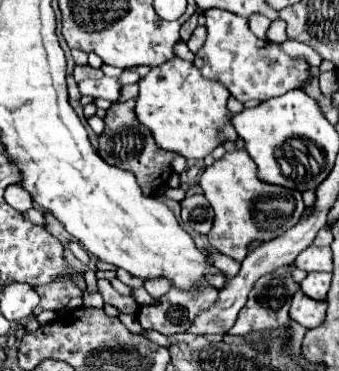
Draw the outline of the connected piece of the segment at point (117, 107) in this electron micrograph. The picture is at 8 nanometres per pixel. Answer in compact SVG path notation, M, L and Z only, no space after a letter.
M134 99L126 101L126 103L114 103L108 111L106 111L106 117L104 117L104 133L100 135L100 147L98 147L98 153L100 157L110 163L110 165L116 165L120 169L126 169L126 171L132 171L138 179L138 185L142 189L142 193L146 195L156 195L158 189L162 187L162 181L166 183L166 177L170 179L172 175L172 159L178 157L178 153L170 153L166 149L160 149L150 131L136 119L134 115Z

